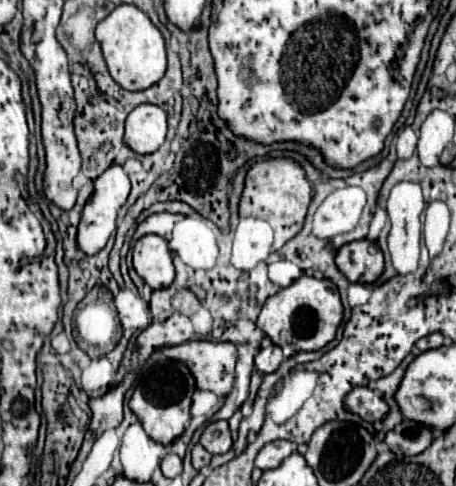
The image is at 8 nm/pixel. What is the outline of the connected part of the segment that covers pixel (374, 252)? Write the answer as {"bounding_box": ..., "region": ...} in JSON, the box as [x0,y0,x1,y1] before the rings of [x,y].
{"bounding_box":[336,239,384,283],"region":[[[360,239],[338,249],[336,265],[350,283],[374,283],[384,271],[384,255],[376,243]]]}

